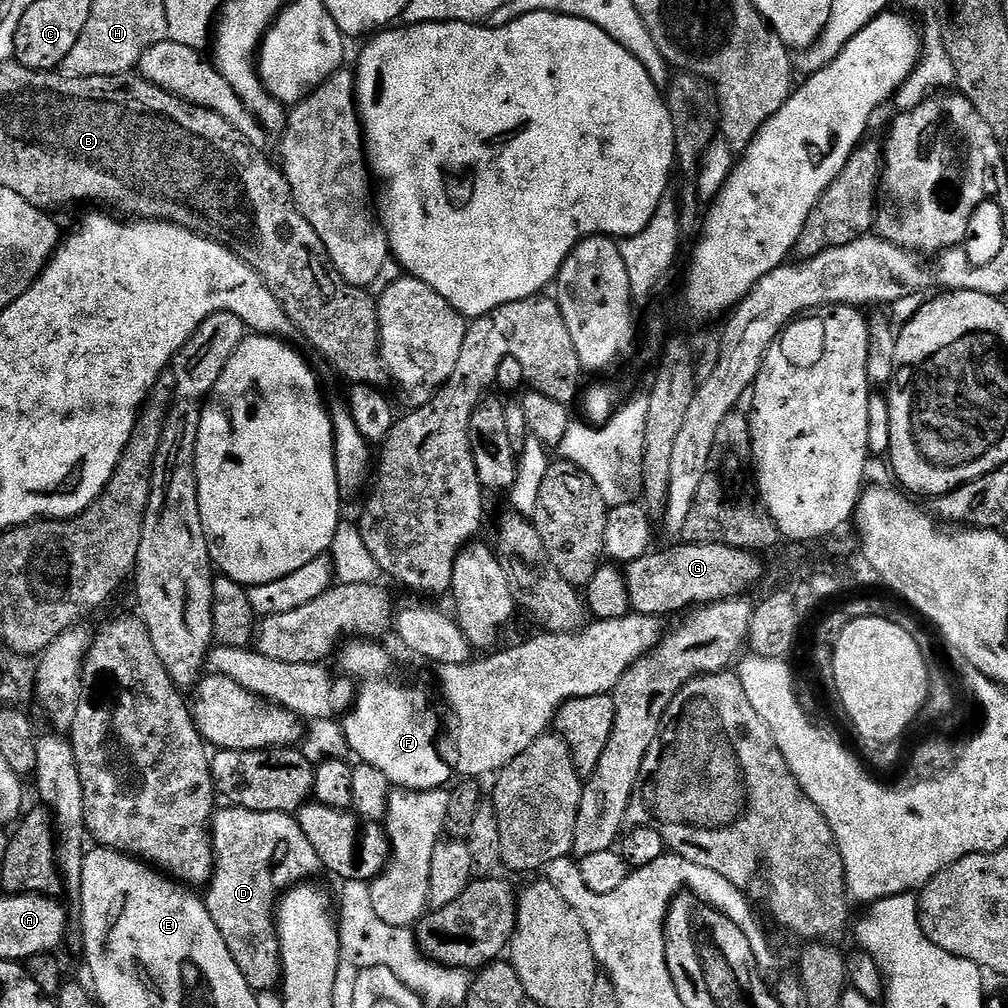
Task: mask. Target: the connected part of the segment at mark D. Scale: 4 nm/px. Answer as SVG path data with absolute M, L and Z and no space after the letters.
M239 806L227 807L221 807L215 813L210 825L210 844L214 849L216 873L212 876L212 885L206 895L208 913L224 935L228 949L234 954L249 986L253 990L272 988L275 984L277 987L282 980L280 941L275 918L278 901L285 890L315 877L312 875L322 868L321 856L303 832L295 815L287 812L252 812Z

